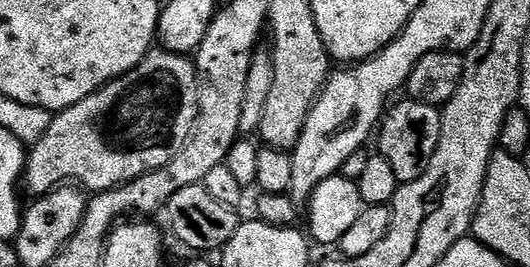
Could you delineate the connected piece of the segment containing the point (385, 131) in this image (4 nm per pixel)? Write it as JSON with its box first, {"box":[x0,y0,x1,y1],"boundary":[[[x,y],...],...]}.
{"box":[376,100,442,184],"boundary":[[[413,100],[405,101],[395,101],[385,111],[380,122],[380,129],[376,134],[376,142],[378,138],[377,153],[381,154],[384,160],[388,160],[388,164],[392,167],[392,172],[396,172],[396,180],[400,184],[420,180],[420,176],[424,176],[424,172],[436,152],[436,144],[440,144],[440,124],[442,123],[442,111],[439,107]]]}

